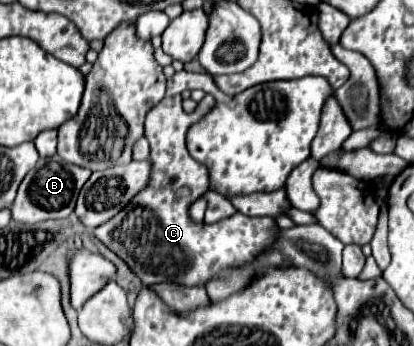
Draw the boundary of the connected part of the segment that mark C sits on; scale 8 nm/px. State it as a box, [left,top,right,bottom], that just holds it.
[94,94,280,286]

